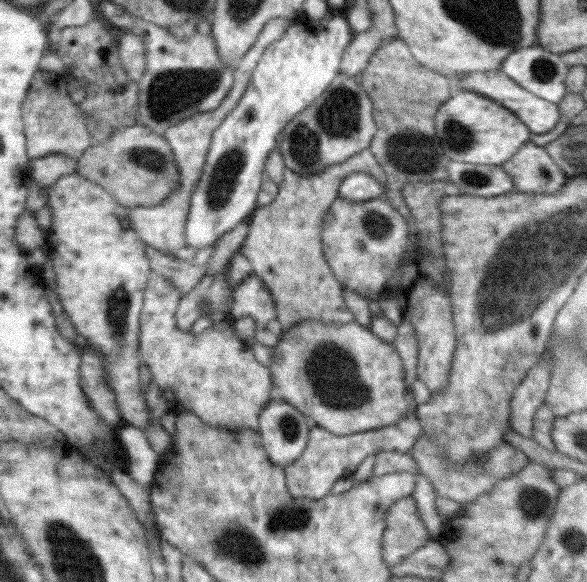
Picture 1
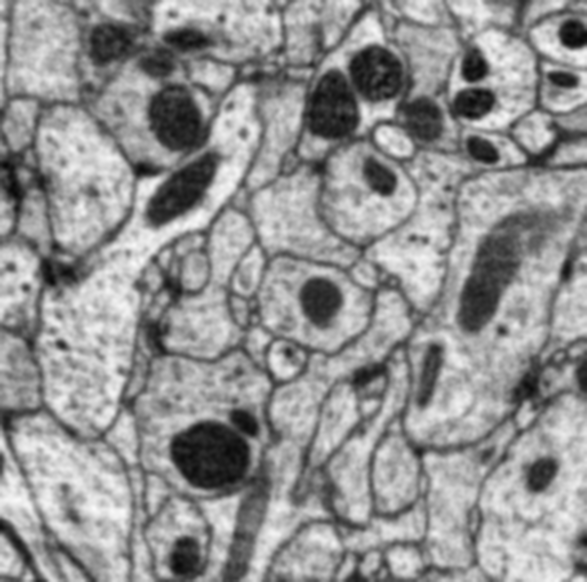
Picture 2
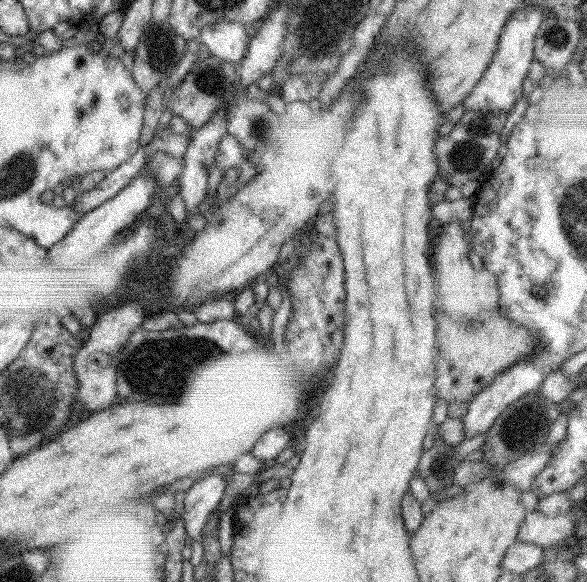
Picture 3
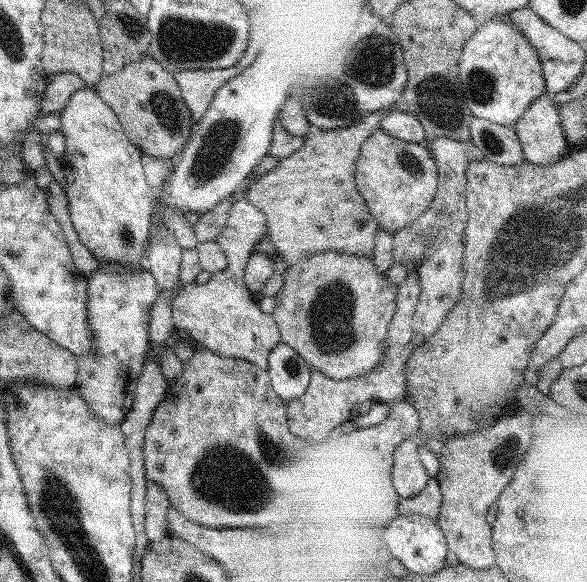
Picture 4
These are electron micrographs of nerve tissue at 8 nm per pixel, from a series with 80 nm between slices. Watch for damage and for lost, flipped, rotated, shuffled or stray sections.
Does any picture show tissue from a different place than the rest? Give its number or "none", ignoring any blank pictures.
3

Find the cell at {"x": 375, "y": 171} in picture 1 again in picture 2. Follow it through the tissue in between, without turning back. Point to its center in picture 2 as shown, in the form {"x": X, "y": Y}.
{"x": 285, "y": 209}

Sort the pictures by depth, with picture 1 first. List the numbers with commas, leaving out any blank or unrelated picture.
1, 4, 2

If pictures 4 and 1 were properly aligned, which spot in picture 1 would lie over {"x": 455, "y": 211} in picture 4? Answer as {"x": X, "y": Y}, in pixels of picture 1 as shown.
{"x": 428, "y": 254}

